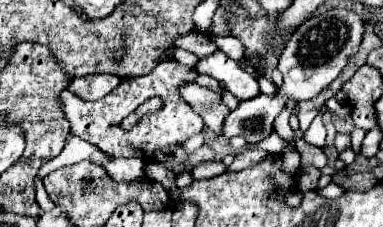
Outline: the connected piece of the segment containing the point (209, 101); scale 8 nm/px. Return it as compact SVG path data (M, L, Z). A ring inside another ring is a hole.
M190 82L190 84L182 84L180 96L188 100L188 104L194 108L196 114L202 116L206 128L210 128L216 134L222 132L222 122L230 110L226 108L218 92L198 86L196 82Z

